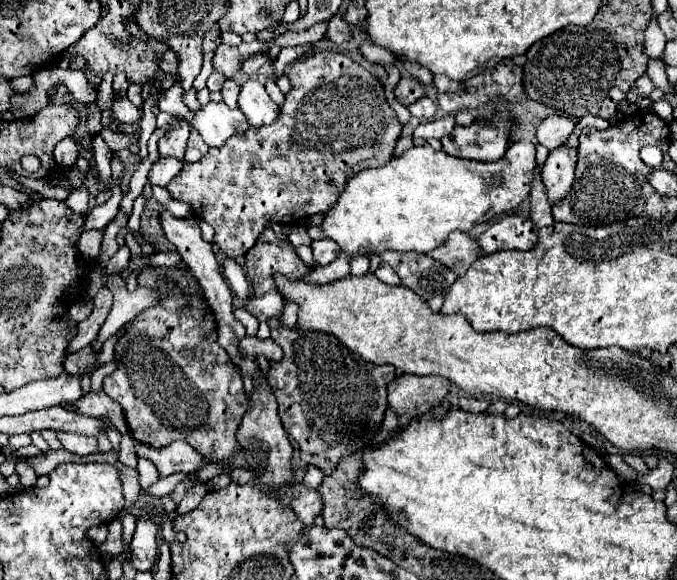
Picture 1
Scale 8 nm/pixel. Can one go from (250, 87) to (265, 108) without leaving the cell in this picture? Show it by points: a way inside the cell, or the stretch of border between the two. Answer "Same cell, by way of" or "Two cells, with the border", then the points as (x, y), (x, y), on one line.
Same cell, by way of (261, 96)

